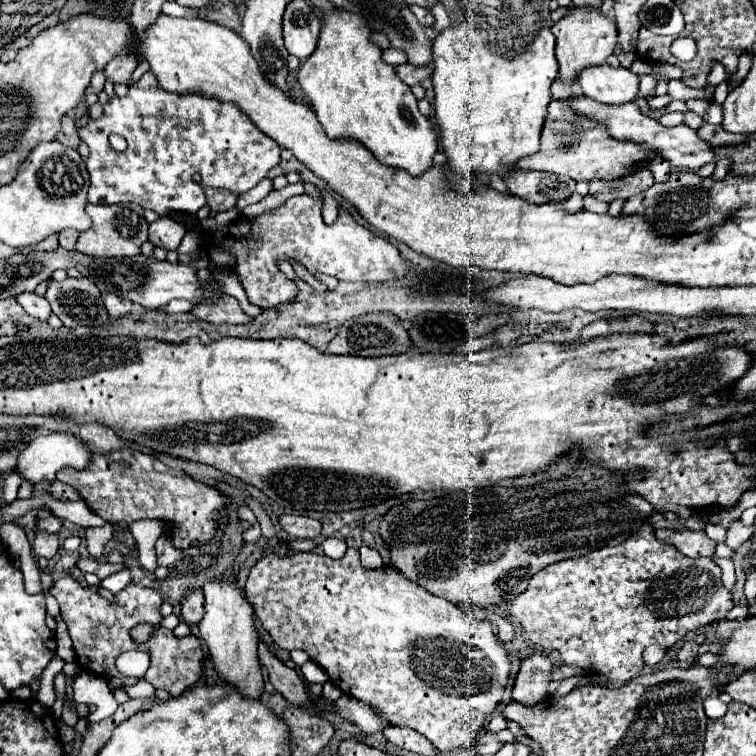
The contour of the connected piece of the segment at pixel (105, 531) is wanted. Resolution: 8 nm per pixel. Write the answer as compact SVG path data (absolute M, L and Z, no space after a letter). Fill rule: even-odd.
M106 524L106 526L98 528L98 530L88 528L88 530L86 530L86 546L88 546L90 556L100 558L100 556L104 554L104 546L108 544L108 540L110 540L112 536L114 536L114 532L112 532L112 526L110 526L110 524Z

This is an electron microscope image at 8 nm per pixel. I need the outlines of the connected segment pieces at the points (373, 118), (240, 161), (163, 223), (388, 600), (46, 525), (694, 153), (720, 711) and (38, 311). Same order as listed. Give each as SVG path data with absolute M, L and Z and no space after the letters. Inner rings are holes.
M334 8L324 14L320 38L316 50L300 66L298 82L304 90L304 98L314 106L320 124L324 126L330 138L354 138L362 142L378 162L394 168L402 168L412 176L426 172L432 166L432 156L438 150L438 134L428 118L418 112L416 98L404 82L396 76L396 66L390 66L382 60L382 50L370 42L372 28L368 26L362 14L346 12Z
M144 76L136 84L128 86L126 96L114 96L104 104L104 112L96 120L88 120L86 126L78 128L78 136L88 144L90 156L86 168L90 172L90 204L120 204L136 202L142 208L154 210L160 216L172 212L196 214L204 204L204 186L226 188L234 194L242 194L254 188L268 170L280 164L280 146L262 134L234 104L222 104L214 98L202 98L198 94L172 94L158 86L144 86ZM116 132L128 140L126 152L114 152L108 142L108 136ZM192 174L200 174L202 182L196 184Z
M158 218L150 224L148 240L164 250L176 250L186 234L186 228L172 218Z
M348 548L346 554L338 560L332 560L328 556L318 556L314 552L298 552L294 556L268 554L268 556L260 558L250 570L250 576L246 580L246 600L254 606L256 618L262 622L262 626L268 630L268 634L272 636L272 640L280 648L284 648L288 652L290 650L304 650L318 666L322 666L326 670L326 674L330 676L330 682L334 686L338 686L340 690L344 690L346 696L352 696L360 702L366 702L370 706L374 706L392 726L412 728L412 730L420 732L422 736L426 736L442 752L456 750L456 748L472 750L476 746L476 736L478 736L480 728L488 722L488 716L502 702L502 694L504 694L504 688L506 688L508 676L510 676L512 654L498 642L498 638L492 632L490 622L480 620L472 614L466 614L458 606L454 606L452 602L448 602L444 598L438 598L438 596L430 594L428 590L422 590L416 582L406 580L392 566L384 566L384 568L376 568L376 570L364 568L360 564L358 548Z
M48 516L48 518L38 520L36 526L42 528L42 530L46 530L46 532L54 532L54 534L58 534L60 528L62 528L62 524L64 524L64 520L60 520L60 518L56 518L56 516Z
M574 96L568 100L568 104L576 110L576 112L582 112L586 114L588 118L600 122L600 124L606 124L608 126L608 132L618 138L618 140L630 140L630 142L636 142L636 144L646 144L646 146L652 146L656 152L660 152L662 158L666 158L672 166L684 166L688 170L698 170L710 162L716 162L718 156L714 154L712 146L708 142L704 142L696 130L680 124L680 126L674 126L674 128L664 128L660 126L654 118L648 118L644 114L640 114L638 106L632 102L628 106L604 106L596 100L590 100L586 96Z
M706 698L704 710L706 710L708 718L716 720L716 718L722 718L726 714L726 704L720 698Z
M34 292L32 294L20 294L16 300L30 316L34 316L38 320L48 320L48 316L52 314L48 300L44 296L34 294Z

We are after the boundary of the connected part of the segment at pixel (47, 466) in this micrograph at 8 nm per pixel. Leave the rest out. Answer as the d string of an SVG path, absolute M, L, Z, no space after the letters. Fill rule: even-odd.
M50 432L50 434L40 434L40 436L34 436L36 440L28 442L28 446L20 452L18 456L18 462L16 462L16 472L28 480L30 484L38 484L42 480L48 480L52 482L56 478L56 472L66 468L66 466L72 466L76 470L84 470L88 460L90 460L90 448L86 442L82 442L80 438L76 438L74 434L60 434L60 432Z

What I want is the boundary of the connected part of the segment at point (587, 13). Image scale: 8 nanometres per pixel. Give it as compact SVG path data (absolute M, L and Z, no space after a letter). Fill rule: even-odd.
M570 8L568 14L564 14L554 26L552 34L556 36L556 58L560 64L560 80L564 82L576 82L578 72L582 72L588 66L606 64L606 58L614 52L618 40L618 28L616 22L608 16L600 14L598 10L580 10Z

